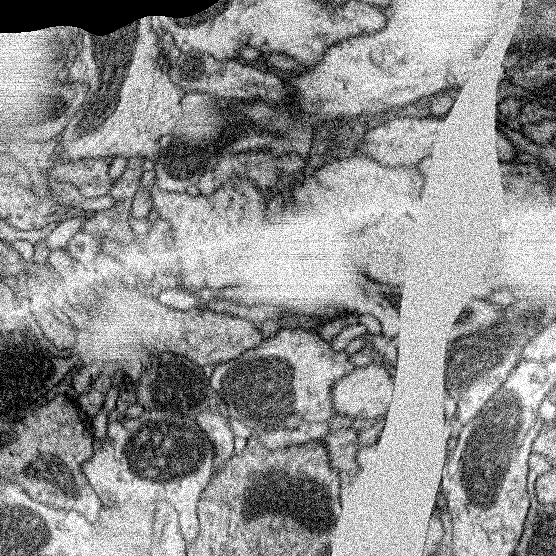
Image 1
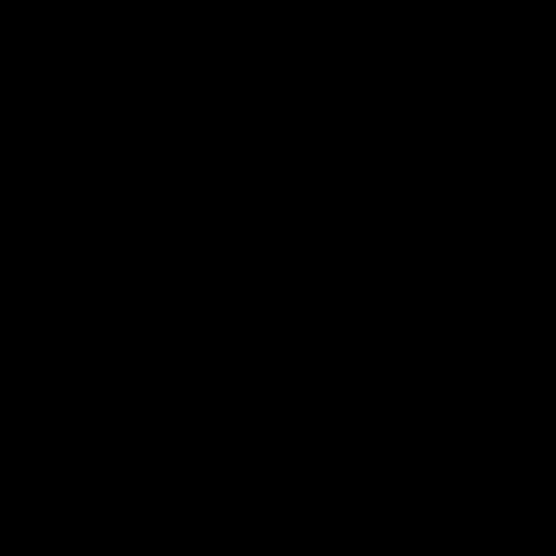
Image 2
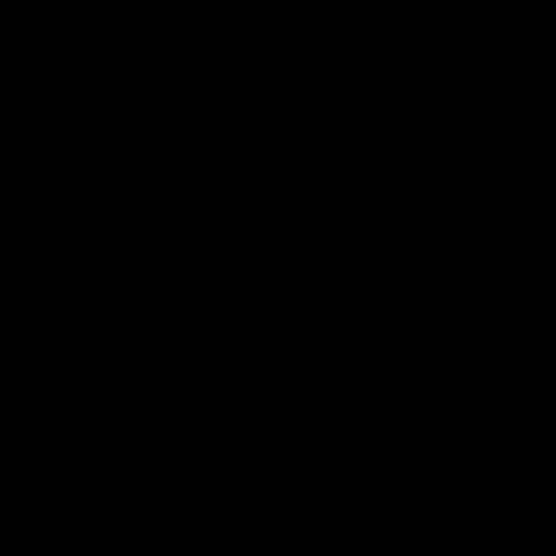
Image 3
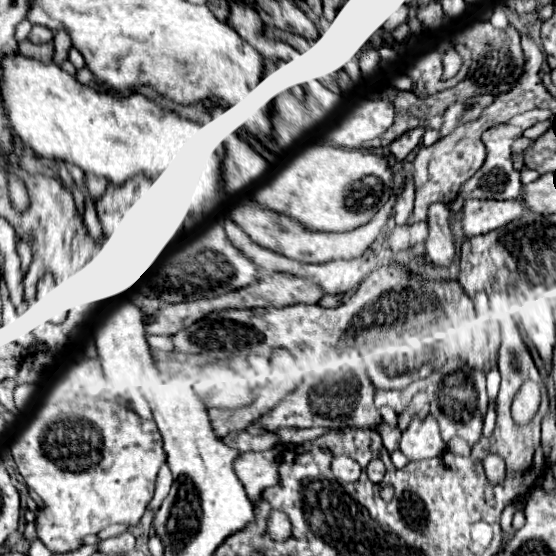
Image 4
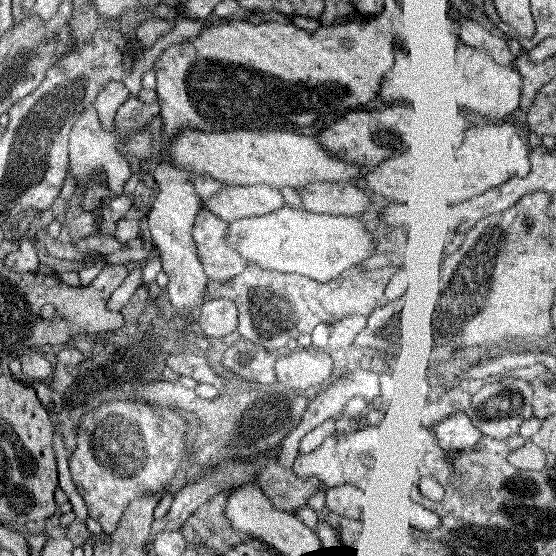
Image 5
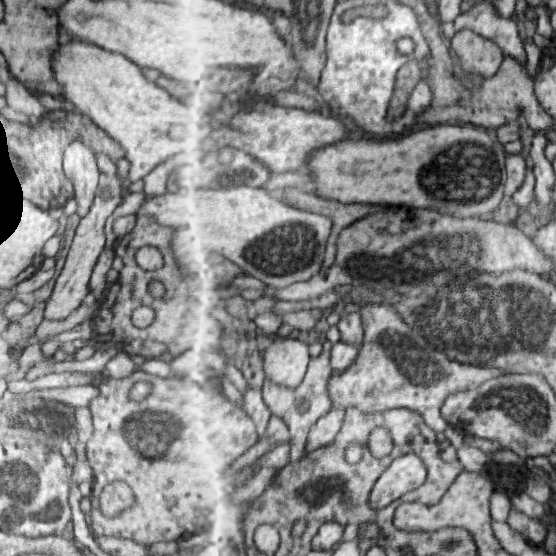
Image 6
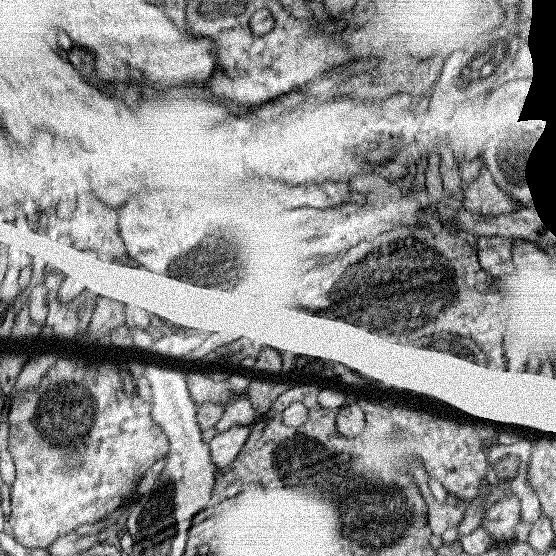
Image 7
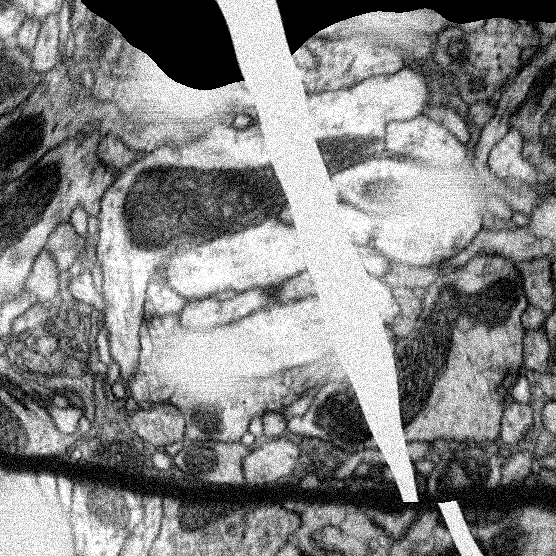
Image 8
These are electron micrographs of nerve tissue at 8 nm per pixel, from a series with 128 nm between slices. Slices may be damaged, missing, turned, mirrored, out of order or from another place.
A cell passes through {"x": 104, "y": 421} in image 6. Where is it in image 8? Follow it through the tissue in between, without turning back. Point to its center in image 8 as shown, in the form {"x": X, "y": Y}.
{"x": 103, "y": 510}

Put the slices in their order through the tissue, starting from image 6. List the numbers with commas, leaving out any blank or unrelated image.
6, 7, 4, 5, 8, 1

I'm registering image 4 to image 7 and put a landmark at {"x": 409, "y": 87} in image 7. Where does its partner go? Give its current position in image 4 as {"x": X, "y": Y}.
{"x": 407, "y": 137}

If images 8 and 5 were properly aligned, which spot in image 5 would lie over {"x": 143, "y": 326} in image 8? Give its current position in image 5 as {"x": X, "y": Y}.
{"x": 197, "y": 210}

